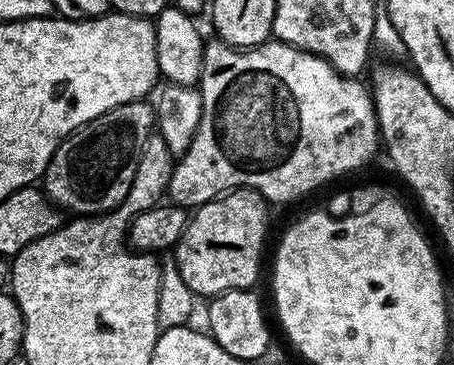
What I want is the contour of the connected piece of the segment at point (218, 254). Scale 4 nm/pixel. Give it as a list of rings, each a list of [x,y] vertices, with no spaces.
[[[252,188],[229,190],[191,213],[174,247],[182,280],[197,297],[211,298],[235,288],[251,289],[260,276],[260,255],[268,232],[269,201]]]

